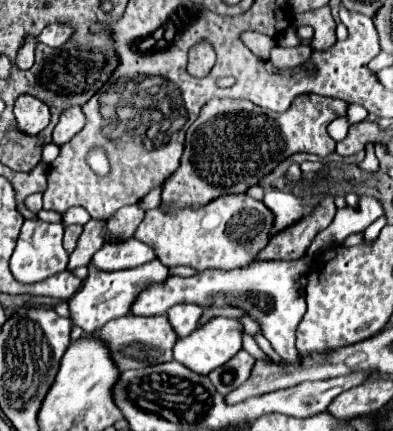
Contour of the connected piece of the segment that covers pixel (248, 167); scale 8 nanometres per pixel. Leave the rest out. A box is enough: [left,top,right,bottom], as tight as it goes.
[160,94,348,212]

